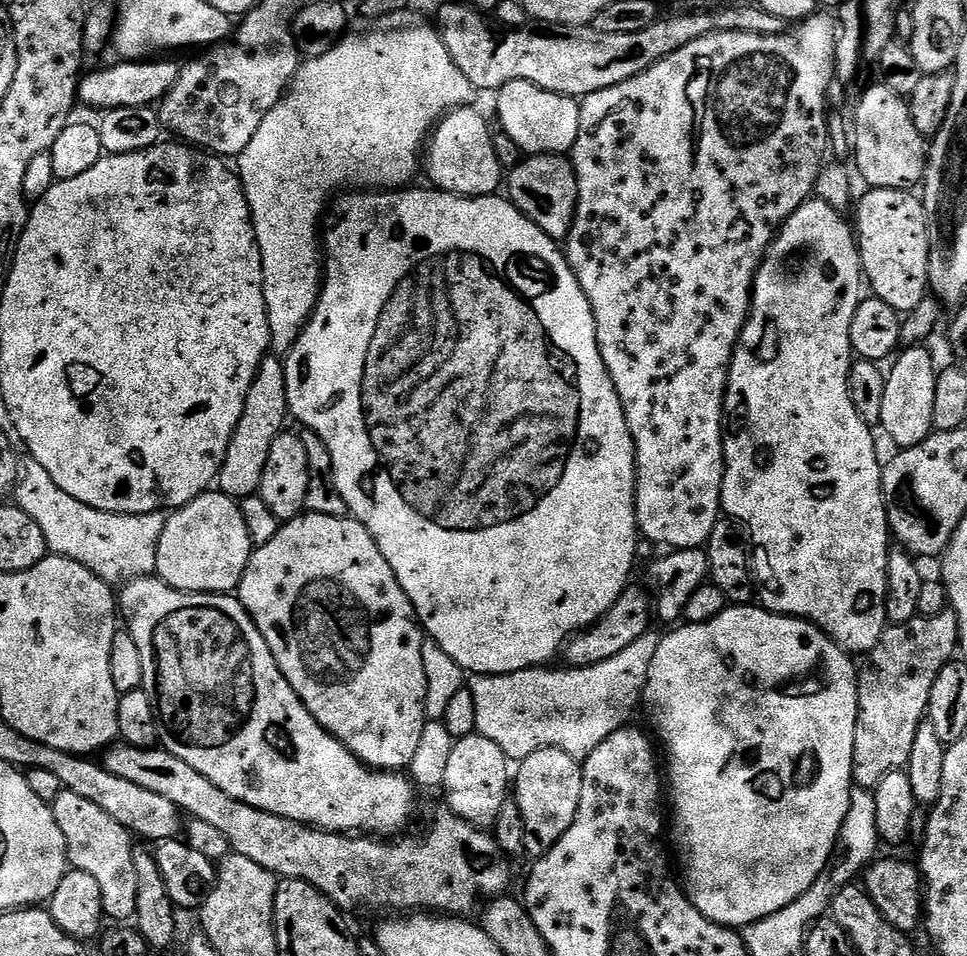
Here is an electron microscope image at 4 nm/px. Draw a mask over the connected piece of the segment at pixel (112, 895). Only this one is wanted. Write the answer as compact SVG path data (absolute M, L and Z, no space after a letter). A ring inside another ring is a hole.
M62 790L56 800L51 801L50 807L54 814L54 822L58 822L58 830L62 830L62 838L66 838L66 850L68 851L69 865L75 871L90 874L94 882L98 882L98 890L102 890L102 906L104 915L112 922L128 922L136 915L136 903L138 902L138 874L134 874L134 837L126 831L106 810L94 806L87 798L81 798L79 794Z

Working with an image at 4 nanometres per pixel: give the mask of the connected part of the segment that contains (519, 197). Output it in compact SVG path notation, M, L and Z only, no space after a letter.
M553 154L551 156L529 155L521 159L515 168L511 169L506 176L506 188L508 184L507 199L515 204L516 209L528 219L534 221L551 240L557 242L567 241L568 231L572 228L572 219L576 213L576 175L571 163L563 155Z

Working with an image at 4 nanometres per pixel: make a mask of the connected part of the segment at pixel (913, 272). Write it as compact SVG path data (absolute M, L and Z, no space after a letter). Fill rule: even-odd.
M868 188L854 220L863 279L867 287L872 287L875 299L901 314L914 311L929 291L928 223L923 199L912 192L915 191L903 188Z

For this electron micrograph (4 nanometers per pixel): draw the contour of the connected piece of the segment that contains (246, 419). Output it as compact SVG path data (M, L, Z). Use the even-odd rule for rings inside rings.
M269 354L261 361L244 399L241 417L238 418L238 424L230 438L224 461L220 467L219 491L237 502L259 493L262 470L266 466L270 446L274 438L285 431L284 419L287 421L289 416L284 365L275 355Z

